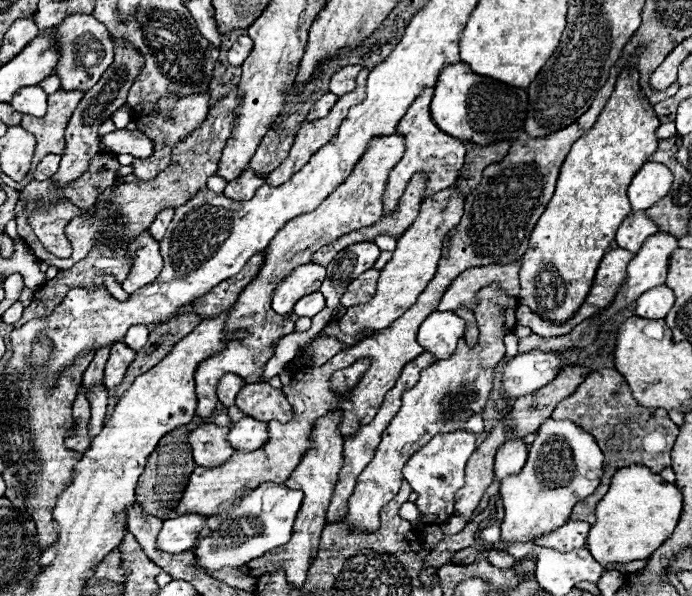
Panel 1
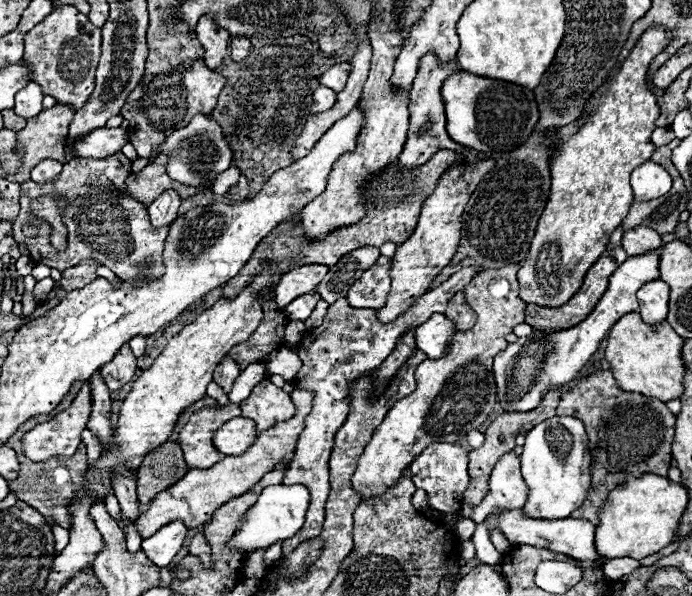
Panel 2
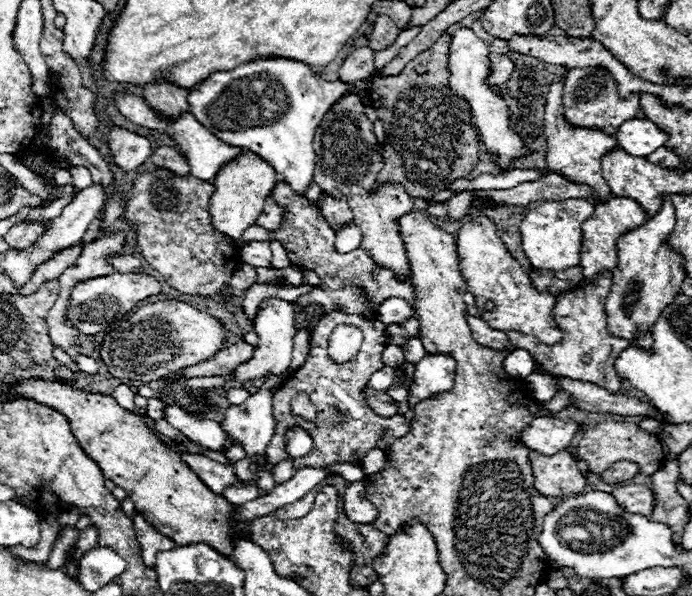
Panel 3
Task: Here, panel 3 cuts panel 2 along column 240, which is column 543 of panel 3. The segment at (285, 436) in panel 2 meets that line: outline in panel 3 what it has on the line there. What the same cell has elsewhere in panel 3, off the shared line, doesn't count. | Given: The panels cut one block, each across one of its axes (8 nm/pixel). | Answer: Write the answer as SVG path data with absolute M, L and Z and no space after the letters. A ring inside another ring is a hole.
M532 450L530 466L534 470L536 488L540 488L540 492L544 492L544 496L548 498L560 498L584 492L586 478L578 470L568 450L558 452L554 456L544 456Z

